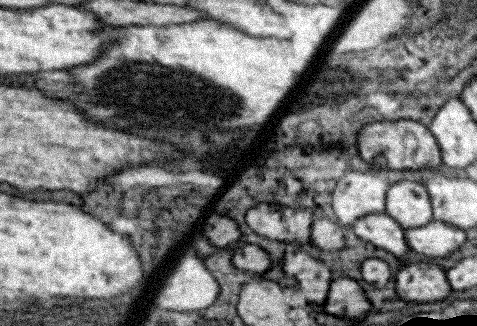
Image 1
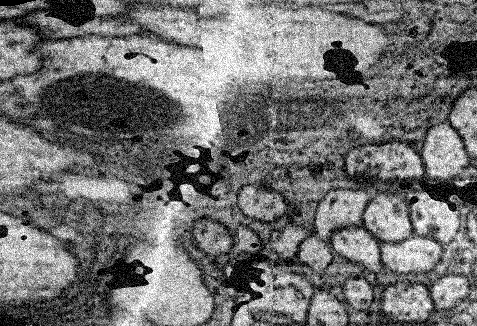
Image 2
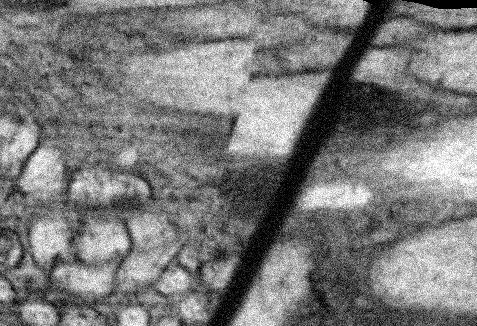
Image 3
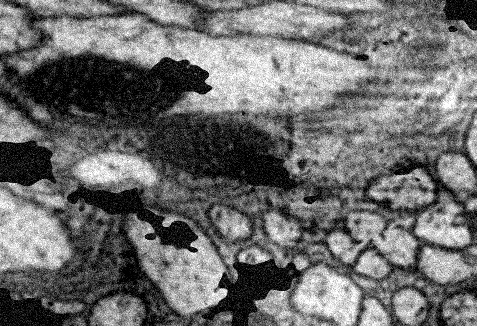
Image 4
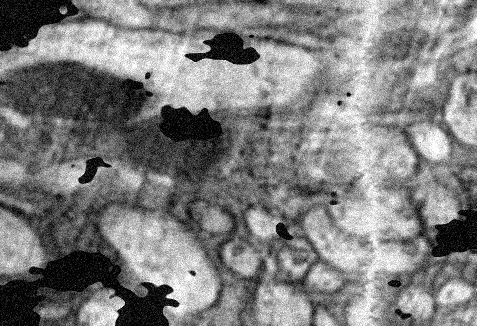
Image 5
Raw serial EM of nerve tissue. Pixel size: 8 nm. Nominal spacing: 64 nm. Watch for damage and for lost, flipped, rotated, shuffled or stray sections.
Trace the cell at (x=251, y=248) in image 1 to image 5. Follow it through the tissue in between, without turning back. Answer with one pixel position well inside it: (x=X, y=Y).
(x=246, y=260)

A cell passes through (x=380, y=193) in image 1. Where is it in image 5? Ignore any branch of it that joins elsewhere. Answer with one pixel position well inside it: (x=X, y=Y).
(x=353, y=216)

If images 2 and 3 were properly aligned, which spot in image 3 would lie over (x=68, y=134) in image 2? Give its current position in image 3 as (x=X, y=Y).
(x=360, y=139)

